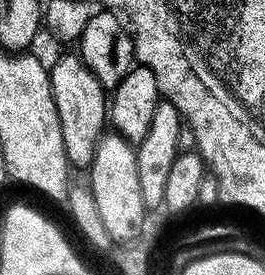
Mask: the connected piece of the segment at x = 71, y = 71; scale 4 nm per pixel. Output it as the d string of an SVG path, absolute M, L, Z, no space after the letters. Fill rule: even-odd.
M75 52L64 53L56 62L51 62L54 107L58 107L58 119L62 123L62 143L66 143L66 159L69 166L87 170L92 164L100 138L106 132L109 98L94 79L86 63Z

